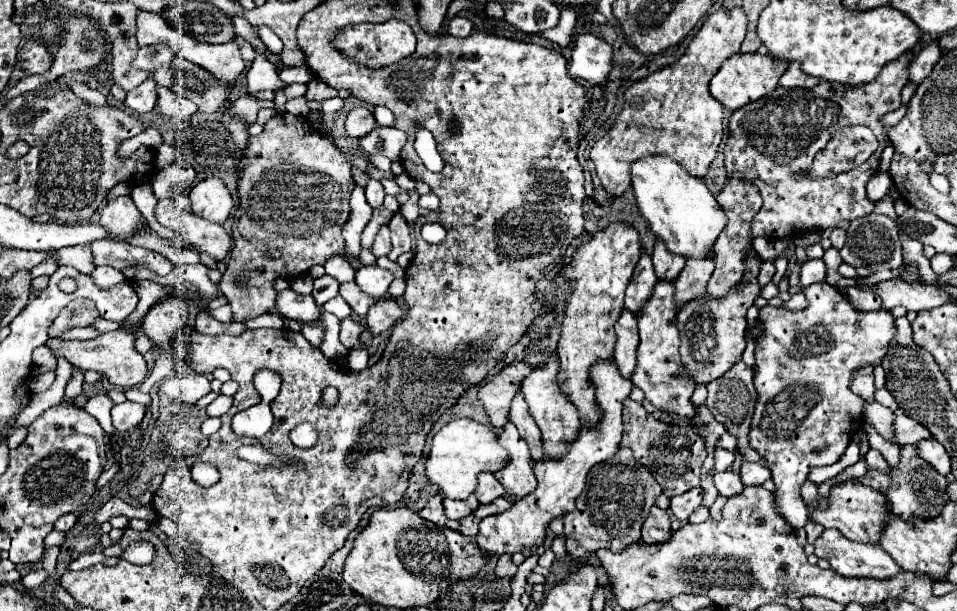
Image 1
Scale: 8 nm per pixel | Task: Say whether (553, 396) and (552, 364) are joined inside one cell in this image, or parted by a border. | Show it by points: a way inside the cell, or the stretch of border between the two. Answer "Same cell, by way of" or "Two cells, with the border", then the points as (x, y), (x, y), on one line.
Same cell, by way of (543, 383)

